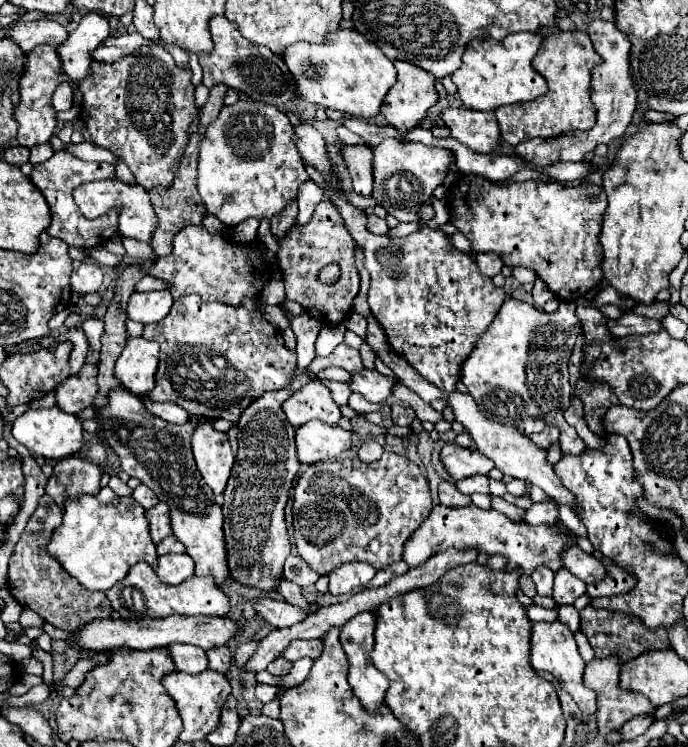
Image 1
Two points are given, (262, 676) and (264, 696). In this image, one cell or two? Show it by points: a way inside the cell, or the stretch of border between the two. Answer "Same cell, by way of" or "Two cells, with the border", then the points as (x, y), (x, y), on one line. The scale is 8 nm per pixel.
Two cells, with the border (257, 682), (266, 683), (267, 685), (274, 685), (275, 687), (279, 687), (280, 689)

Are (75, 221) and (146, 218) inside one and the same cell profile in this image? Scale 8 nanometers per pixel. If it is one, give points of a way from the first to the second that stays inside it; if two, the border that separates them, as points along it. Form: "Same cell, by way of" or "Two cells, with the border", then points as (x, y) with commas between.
Two cells, with the border (116, 178), (84, 183), (77, 186), (72, 195), (80, 213), (90, 219), (97, 219), (105, 215), (106, 209), (119, 208), (119, 232)

